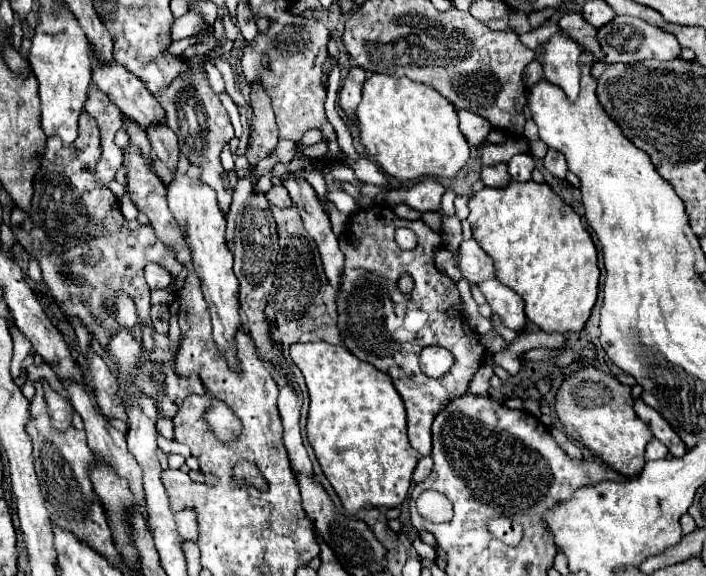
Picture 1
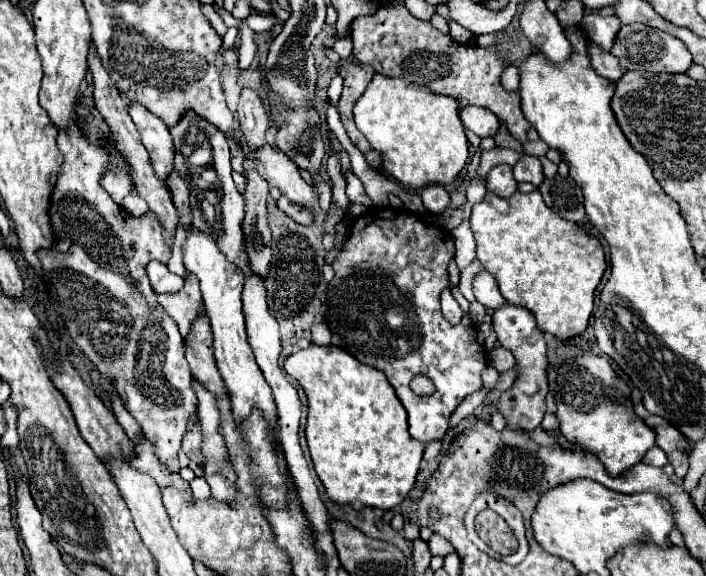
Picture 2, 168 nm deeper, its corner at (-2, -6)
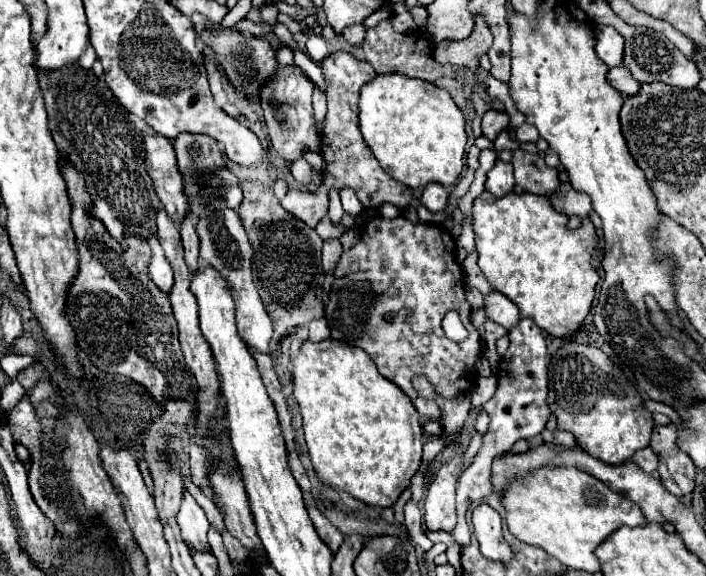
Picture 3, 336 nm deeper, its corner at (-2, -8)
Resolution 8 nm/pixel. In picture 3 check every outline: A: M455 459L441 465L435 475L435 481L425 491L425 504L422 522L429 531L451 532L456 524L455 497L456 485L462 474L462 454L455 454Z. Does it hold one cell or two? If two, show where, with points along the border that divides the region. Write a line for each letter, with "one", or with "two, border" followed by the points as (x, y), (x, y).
A: one

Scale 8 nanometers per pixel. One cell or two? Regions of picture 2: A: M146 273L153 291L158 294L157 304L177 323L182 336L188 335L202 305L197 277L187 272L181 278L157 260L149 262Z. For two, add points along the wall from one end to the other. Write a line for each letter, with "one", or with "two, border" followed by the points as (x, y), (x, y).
A: two, border (184, 278), (183, 286), (177, 292), (158, 294)

